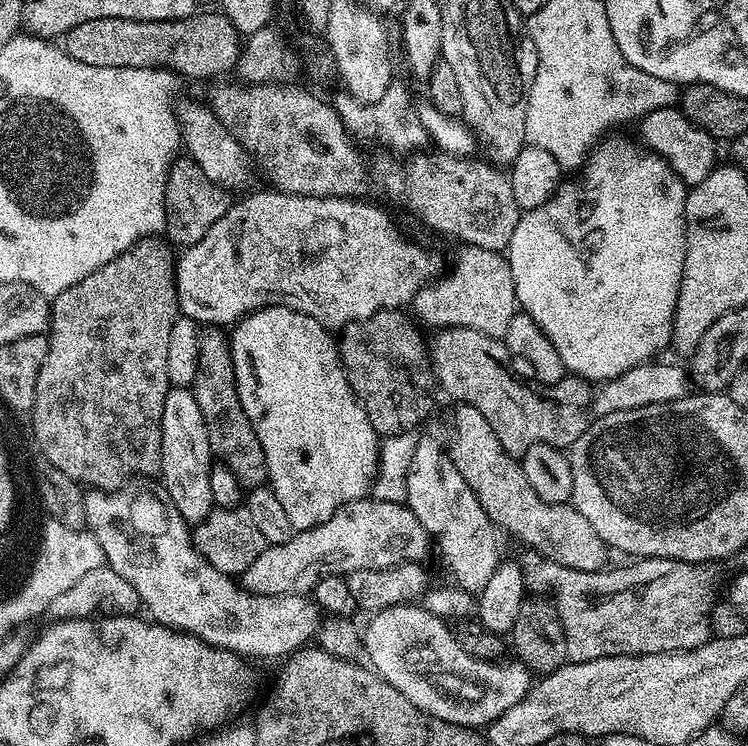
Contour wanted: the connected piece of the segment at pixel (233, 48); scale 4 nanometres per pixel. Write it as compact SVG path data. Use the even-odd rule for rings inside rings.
M197 11L195 14L188 16L185 20L131 20L130 18L90 18L86 22L78 22L69 32L63 33L62 47L64 53L74 62L86 62L86 66L114 66L115 68L167 68L181 77L189 76L192 80L208 80L211 76L220 76L223 72L231 73L236 66L236 60L240 56L242 47L242 33L231 24L223 14L223 11L216 12Z

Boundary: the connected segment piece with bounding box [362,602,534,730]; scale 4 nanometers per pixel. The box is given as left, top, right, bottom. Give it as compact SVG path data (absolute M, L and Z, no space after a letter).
M419 603L395 604L375 613L369 620L372 621L362 628L362 652L365 657L368 655L367 663L377 676L394 686L398 694L414 702L418 710L434 718L442 718L442 722L483 729L491 724L494 718L506 714L506 710L510 710L514 702L522 702L522 698L534 683L534 676L528 673L527 666L516 660L479 660L466 654L466 650L458 646L455 631L449 625L447 628L444 625L447 623L441 617L435 616Z

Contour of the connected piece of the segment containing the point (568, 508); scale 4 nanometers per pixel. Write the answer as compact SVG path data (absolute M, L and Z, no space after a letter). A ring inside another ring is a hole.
M457 403L452 412L452 429L446 439L446 451L450 462L466 478L470 490L478 498L482 510L501 533L509 532L516 540L521 540L524 546L535 550L548 560L558 562L574 570L598 572L605 567L604 559L610 555L610 549L602 538L582 518L582 514L571 503L547 504L530 490L530 482L526 482L526 474L520 468L520 461L510 453L490 430L490 422L482 418L474 406Z

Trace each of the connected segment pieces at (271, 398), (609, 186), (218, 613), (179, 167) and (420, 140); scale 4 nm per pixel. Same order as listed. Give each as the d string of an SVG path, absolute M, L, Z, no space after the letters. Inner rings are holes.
M260 308L256 312L249 312L231 329L230 343L236 393L242 402L242 410L246 410L246 418L250 418L258 442L262 442L262 454L266 454L266 466L268 467L268 484L279 502L282 502L282 507L286 510L287 517L290 518L290 526L294 530L313 528L326 522L326 518L333 516L343 504L348 504L351 500L365 499L369 495L373 477L377 474L378 437L363 404L353 394L344 368L340 365L340 349L333 333L322 327L314 318L293 308Z
M608 134L597 143L588 153L578 174L573 180L565 179L556 187L555 194L542 206L527 209L521 215L518 226L514 226L514 235L510 238L506 255L508 265L514 278L517 305L523 315L529 316L532 323L539 328L540 333L547 338L558 350L558 358L569 373L575 374L581 380L589 382L603 382L618 378L618 374L626 374L639 364L649 363L660 351L666 349L672 342L672 323L674 310L678 302L678 290L682 282L682 266L686 258L686 238L684 237L684 211L689 189L682 182L682 178L656 152L650 152L635 139L627 140L624 136Z
M132 487L117 488L115 492L85 491L84 523L87 531L96 537L98 546L102 546L105 565L134 586L141 605L145 609L148 607L147 615L155 623L196 636L213 648L225 648L227 652L235 652L241 658L287 658L299 652L315 637L322 619L321 609L316 607L315 599L307 595L255 596L247 592L229 573L210 566L200 557L189 525L180 516L180 511L168 503L159 491L147 492L144 488Z
M189 158L177 159L168 172L164 195L167 239L173 245L180 244L179 246L191 246L198 243L206 234L206 230L210 230L210 226L214 226L214 222L218 222L222 214L226 214L230 203L228 196L230 196L229 189L220 187L210 178L206 178L206 174L195 161Z
M399 82L389 84L386 94L382 94L378 102L369 104L358 102L358 98L354 98L349 92L343 90L337 92L334 107L336 113L340 115L344 129L348 131L353 141L381 140L392 148L408 148L407 150L420 150L425 147L428 131L424 129L418 118L417 105L412 104L412 96L408 93L406 85Z

